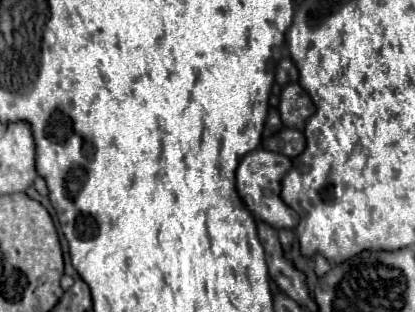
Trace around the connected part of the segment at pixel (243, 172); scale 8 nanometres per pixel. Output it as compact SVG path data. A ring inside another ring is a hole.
M255 149L251 153L247 153L243 157L243 161L239 163L237 167L237 193L239 197L243 199L245 207L255 215L259 217L260 221L269 223L271 227L275 229L281 229L281 227L289 227L293 229L297 223L299 223L299 217L297 213L287 207L281 197L279 197L279 191L281 191L281 177L283 173L291 167L291 161L277 155L277 153L271 153L271 151L265 151L265 149ZM263 209L265 209L265 215L263 215Z

